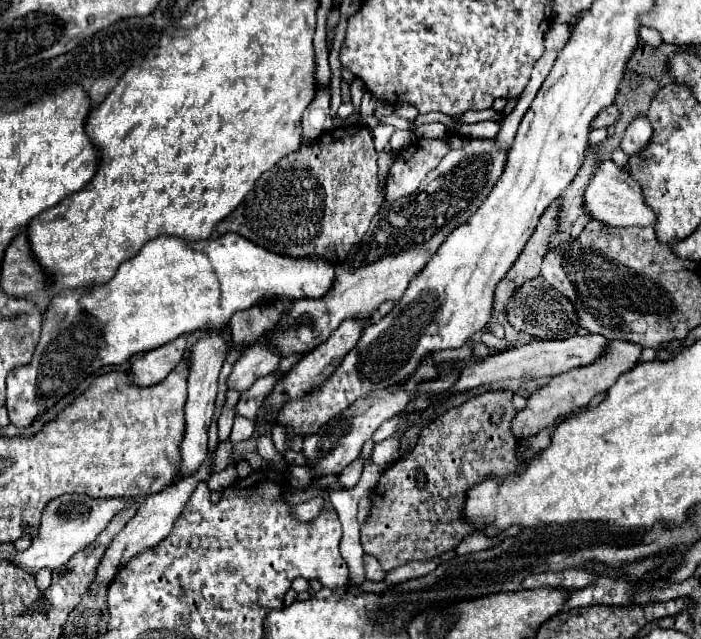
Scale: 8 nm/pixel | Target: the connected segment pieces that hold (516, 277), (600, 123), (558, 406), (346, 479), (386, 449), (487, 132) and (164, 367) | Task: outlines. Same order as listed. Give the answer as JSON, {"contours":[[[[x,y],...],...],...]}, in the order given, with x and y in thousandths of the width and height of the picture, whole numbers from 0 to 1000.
{"contours":[[[[803,308],[792,311],[783,321],[783,327],[777,327],[763,365],[757,368],[757,377],[752,377],[746,396],[740,399],[740,405],[735,408],[735,415],[729,418],[723,433],[712,443],[712,452],[706,459],[706,487],[709,490],[718,490],[718,471],[723,471],[723,465],[729,465],[729,459],[735,459],[735,446],[740,446],[740,440],[755,440],[757,433],[769,433],[772,405],[780,396],[786,371],[795,365],[795,352],[797,352],[795,340],[797,340],[800,318],[803,318]]],[[[869,164],[866,171],[860,171],[860,177],[854,177],[854,186],[849,186],[849,196],[846,202],[852,199],[869,199],[869,196],[877,196],[886,183],[886,174],[880,164]]],[[[872,534],[866,543],[866,552],[854,565],[849,565],[849,571],[837,571],[837,574],[826,574],[826,577],[800,584],[797,590],[789,590],[777,606],[763,612],[752,628],[752,640],[746,640],[735,649],[729,674],[735,678],[738,687],[752,687],[752,684],[766,681],[772,671],[789,665],[795,649],[812,649],[812,646],[826,643],[852,615],[872,609],[872,603],[880,596],[880,590],[909,568],[914,549],[917,546],[912,540],[900,540],[894,534]]],[[[512,715],[501,731],[495,731],[486,743],[484,743],[484,756],[492,759],[492,762],[506,762],[512,746],[515,746],[515,737],[518,737],[518,718]]],[[[569,687],[538,693],[532,703],[532,725],[544,731],[555,731],[569,718]]],[[[686,189],[672,196],[652,196],[643,208],[658,214],[706,214],[712,208],[712,199],[715,196],[706,189]]],[[[258,524],[238,540],[190,556],[187,559],[190,596],[207,606],[233,596],[250,577],[250,571],[261,562],[264,540],[267,540],[267,524]]]]}

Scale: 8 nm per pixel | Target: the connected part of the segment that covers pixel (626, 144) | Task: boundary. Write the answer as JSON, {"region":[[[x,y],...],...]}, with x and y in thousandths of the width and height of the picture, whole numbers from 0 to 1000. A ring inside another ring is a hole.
{"region":[[[912,183],[906,186],[897,202],[892,205],[892,214],[886,221],[886,233],[892,236],[892,243],[909,243],[914,239],[914,233],[923,230],[923,224],[929,221],[932,214],[932,199],[929,192],[920,186],[920,183]]]}

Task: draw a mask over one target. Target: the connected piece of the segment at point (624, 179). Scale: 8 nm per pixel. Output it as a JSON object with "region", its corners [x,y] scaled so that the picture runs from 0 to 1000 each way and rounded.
{"region":[[[860,252],[854,271],[843,277],[840,293],[835,299],[835,327],[843,336],[843,343],[852,343],[874,355],[897,355],[897,352],[923,355],[934,352],[937,346],[937,336],[926,327],[926,321],[917,311],[917,296],[912,293],[912,286],[897,271],[883,268],[883,261],[874,252]]]}

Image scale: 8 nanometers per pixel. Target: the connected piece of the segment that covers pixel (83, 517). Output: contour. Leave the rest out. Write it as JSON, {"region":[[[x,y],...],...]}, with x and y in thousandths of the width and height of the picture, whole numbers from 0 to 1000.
{"region":[[[87,775],[64,793],[56,837],[44,847],[44,856],[39,862],[19,865],[10,875],[44,900],[53,900],[53,894],[58,894],[61,887],[73,894],[87,890],[110,862],[127,856],[170,800],[187,790],[187,781],[136,781],[127,775]]]}

